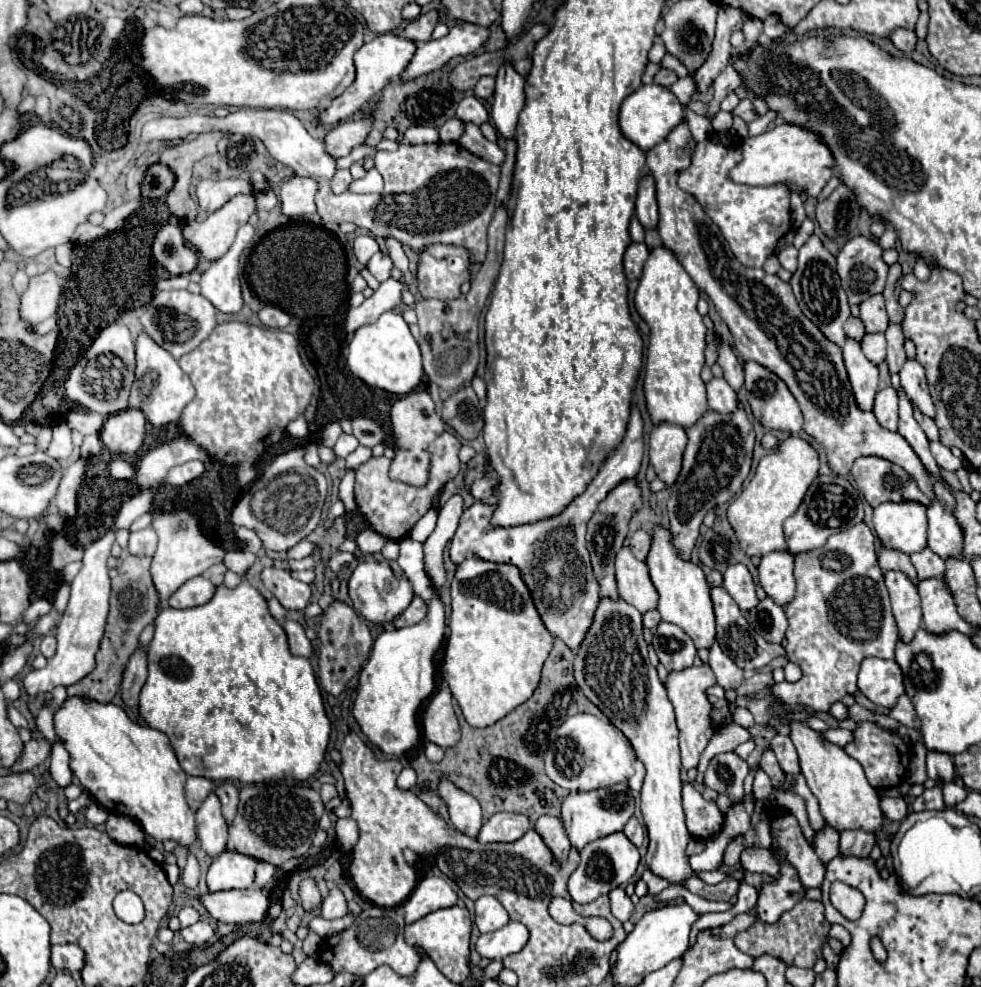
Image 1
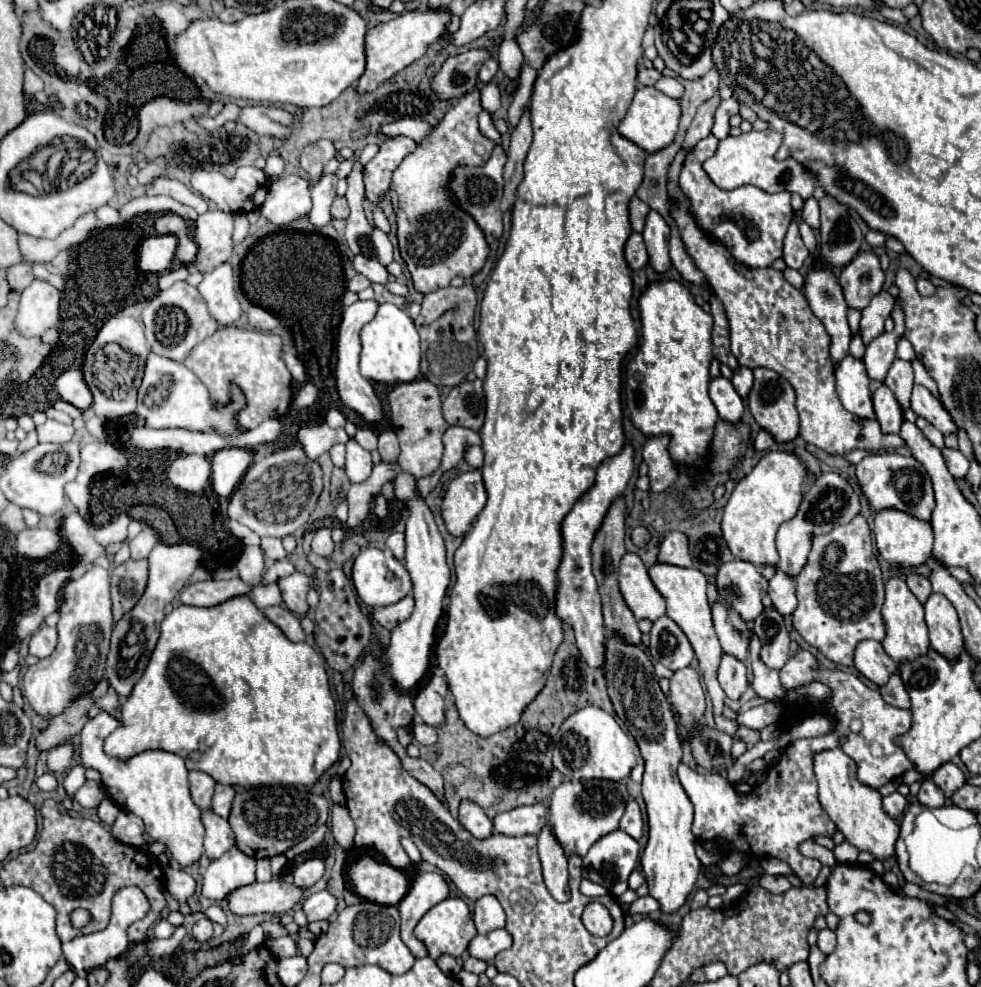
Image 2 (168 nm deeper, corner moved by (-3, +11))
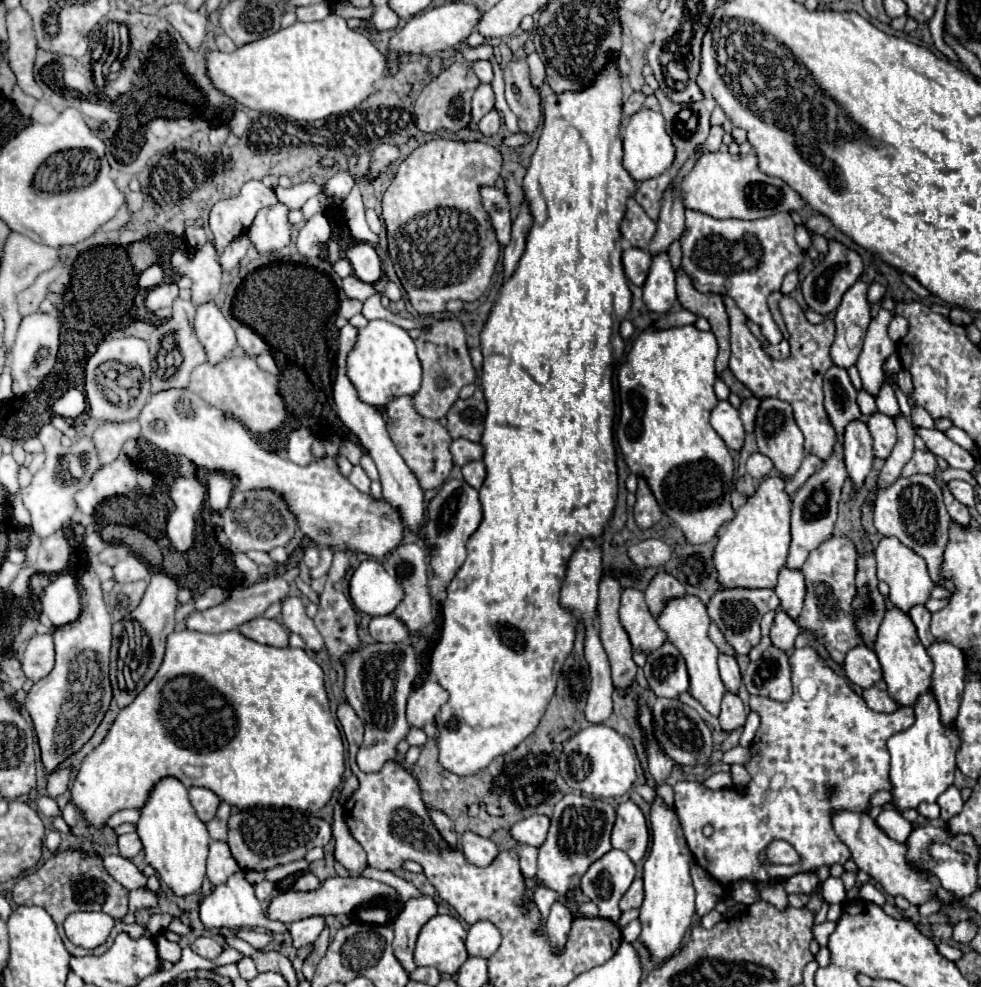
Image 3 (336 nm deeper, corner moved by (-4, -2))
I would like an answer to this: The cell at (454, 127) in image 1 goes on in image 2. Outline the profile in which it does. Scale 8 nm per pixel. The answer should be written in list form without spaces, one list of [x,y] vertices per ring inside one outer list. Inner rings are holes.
[[[479,89],[463,95],[459,99],[459,103],[445,113],[445,117],[439,121],[439,125],[431,131],[431,135],[427,135],[427,139],[419,141],[417,149],[411,155],[407,155],[407,159],[403,159],[403,163],[393,173],[391,191],[397,201],[395,215],[397,215],[399,251],[401,251],[401,257],[407,263],[407,269],[411,273],[413,287],[423,295],[437,291],[441,287],[449,287],[449,281],[457,275],[463,279],[473,277],[475,273],[479,273],[483,269],[487,255],[489,255],[489,245],[485,241],[483,231],[479,231],[479,225],[475,223],[475,219],[471,219],[471,215],[467,215],[461,207],[453,205],[453,195],[449,189],[451,175],[453,175],[455,167],[459,167],[459,165],[477,167],[477,165],[487,163],[487,159],[491,157],[495,143],[491,139],[483,137],[479,131],[477,115],[481,111],[483,111],[483,107],[481,107],[481,91]]]

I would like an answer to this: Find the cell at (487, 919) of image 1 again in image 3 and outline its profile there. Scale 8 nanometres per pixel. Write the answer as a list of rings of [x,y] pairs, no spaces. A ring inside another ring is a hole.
[[[478,920],[470,926],[466,938],[466,950],[470,956],[484,956],[490,958],[502,942],[500,930],[490,920]]]

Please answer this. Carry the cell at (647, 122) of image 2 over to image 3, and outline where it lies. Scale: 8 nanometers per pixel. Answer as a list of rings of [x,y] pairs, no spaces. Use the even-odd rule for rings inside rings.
[[[642,108],[634,116],[630,116],[622,132],[622,144],[624,144],[624,168],[630,172],[634,180],[648,180],[652,176],[660,176],[672,166],[676,148],[666,132],[664,116],[660,112]]]

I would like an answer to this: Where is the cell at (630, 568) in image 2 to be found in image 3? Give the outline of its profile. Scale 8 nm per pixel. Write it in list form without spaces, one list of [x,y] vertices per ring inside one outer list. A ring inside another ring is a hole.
[[[636,588],[622,590],[620,622],[630,636],[634,650],[642,650],[648,654],[666,642],[666,632],[658,626],[652,612],[648,610],[642,590]]]

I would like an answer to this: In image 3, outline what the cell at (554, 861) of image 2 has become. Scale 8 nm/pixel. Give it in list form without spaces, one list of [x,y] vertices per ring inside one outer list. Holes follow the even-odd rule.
[[[554,902],[550,908],[550,916],[546,920],[546,932],[554,948],[562,948],[568,936],[568,928],[572,924],[572,914],[562,902]]]

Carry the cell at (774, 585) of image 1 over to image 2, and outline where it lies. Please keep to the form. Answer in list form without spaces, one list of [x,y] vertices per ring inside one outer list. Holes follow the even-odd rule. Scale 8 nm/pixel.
[[[777,569],[775,577],[769,581],[769,597],[771,597],[773,605],[775,605],[775,609],[783,617],[789,617],[797,607],[793,577],[789,577],[789,575],[785,575],[783,571]]]

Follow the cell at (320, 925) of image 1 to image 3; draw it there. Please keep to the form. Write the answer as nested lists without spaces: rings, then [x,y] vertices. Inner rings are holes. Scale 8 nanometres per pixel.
[[[244,870],[234,872],[224,884],[214,886],[212,894],[206,896],[200,902],[200,920],[202,920],[202,924],[206,928],[216,928],[216,930],[220,930],[220,928],[242,928],[242,926],[262,926],[262,928],[268,928],[270,932],[276,932],[276,934],[288,932],[288,928],[284,924],[270,922],[264,916],[262,904],[260,904],[260,900],[254,894],[254,886],[246,880],[246,872]]]

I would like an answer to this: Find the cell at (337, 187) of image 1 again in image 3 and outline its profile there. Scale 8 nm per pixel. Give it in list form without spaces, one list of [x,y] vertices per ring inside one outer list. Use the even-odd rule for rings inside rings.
[[[318,212],[304,224],[304,228],[298,234],[296,244],[298,244],[298,250],[302,256],[314,258],[314,256],[320,256],[328,238],[330,238],[328,218],[324,216],[324,212]]]

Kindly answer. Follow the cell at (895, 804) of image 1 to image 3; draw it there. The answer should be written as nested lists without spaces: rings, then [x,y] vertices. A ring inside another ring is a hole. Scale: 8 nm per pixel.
[[[882,810],[880,816],[876,818],[876,824],[896,842],[906,842],[908,834],[912,832],[912,824],[898,812],[898,810]]]

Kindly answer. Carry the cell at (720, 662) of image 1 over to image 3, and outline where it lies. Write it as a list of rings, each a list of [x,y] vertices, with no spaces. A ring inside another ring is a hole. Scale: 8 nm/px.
[[[726,692],[724,694],[724,700],[722,700],[722,710],[720,710],[720,726],[728,732],[744,726],[746,722],[746,706],[742,702],[742,698],[738,694],[732,694],[732,692]]]

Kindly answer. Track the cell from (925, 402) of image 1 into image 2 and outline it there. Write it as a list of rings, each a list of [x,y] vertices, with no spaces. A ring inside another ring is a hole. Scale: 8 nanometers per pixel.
[[[915,385],[913,395],[911,395],[911,409],[915,411],[917,417],[927,419],[933,427],[937,427],[943,435],[957,433],[957,425],[953,423],[951,415],[945,411],[939,399],[935,399],[925,387]]]

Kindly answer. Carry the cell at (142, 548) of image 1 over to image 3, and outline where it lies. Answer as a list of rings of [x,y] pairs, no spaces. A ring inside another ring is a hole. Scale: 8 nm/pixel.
[[[136,554],[128,556],[126,560],[118,562],[114,566],[114,578],[118,582],[134,582],[134,580],[148,580],[150,576],[150,566],[138,558]]]

